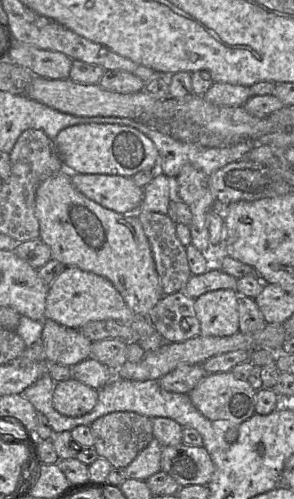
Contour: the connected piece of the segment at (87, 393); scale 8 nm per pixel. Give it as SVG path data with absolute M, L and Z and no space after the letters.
M70 378L55 383L52 401L55 410L60 414L80 417L95 407L97 399L98 390Z

